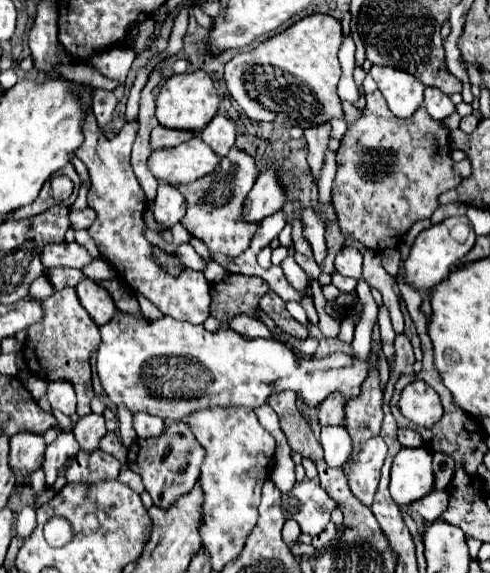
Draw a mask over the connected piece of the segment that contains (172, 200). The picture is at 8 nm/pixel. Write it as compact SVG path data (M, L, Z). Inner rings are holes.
M160 185L152 207L158 231L172 229L184 217L184 197L172 185Z

